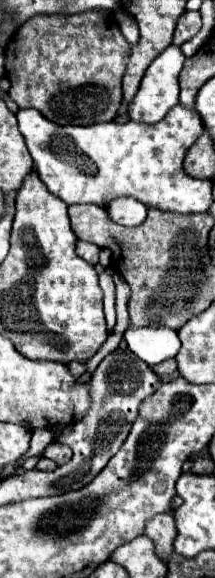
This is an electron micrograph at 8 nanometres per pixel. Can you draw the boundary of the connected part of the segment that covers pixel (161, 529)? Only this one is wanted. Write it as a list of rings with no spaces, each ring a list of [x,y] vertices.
[[[170,512],[154,516],[152,520],[148,520],[144,528],[144,536],[148,536],[154,542],[156,556],[166,562],[166,558],[174,552],[174,538],[176,538],[174,516]]]

